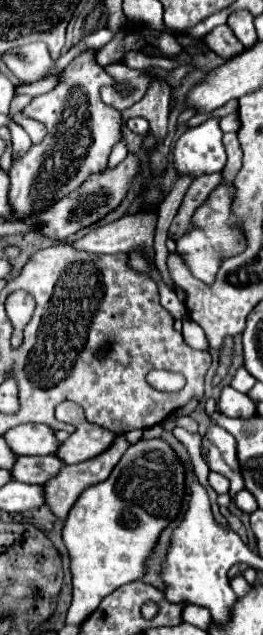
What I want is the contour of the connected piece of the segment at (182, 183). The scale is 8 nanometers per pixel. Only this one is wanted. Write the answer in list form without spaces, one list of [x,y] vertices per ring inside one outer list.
[[[192,176],[178,178],[169,194],[159,205],[159,218],[154,238],[155,264],[157,268],[159,268],[159,272],[161,272],[163,280],[165,280],[165,284],[169,284],[171,288],[173,288],[173,280],[171,280],[171,276],[169,276],[169,272],[167,272],[167,257],[169,255],[169,251],[166,247],[166,241],[168,239],[167,234],[169,226],[192,181]]]

